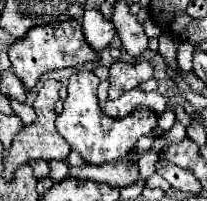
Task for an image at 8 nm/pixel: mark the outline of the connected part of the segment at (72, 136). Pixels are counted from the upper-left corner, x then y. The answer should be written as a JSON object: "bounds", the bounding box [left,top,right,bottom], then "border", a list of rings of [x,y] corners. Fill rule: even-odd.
{"bounds":[56,69,158,165],"border":[[[90,69],[76,71],[68,81],[68,97],[64,101],[64,111],[56,119],[58,133],[70,143],[72,151],[78,151],[90,165],[102,165],[124,157],[140,137],[152,133],[158,121],[156,113],[148,107],[138,107],[122,119],[106,117],[96,99],[96,85],[98,77]]]}

